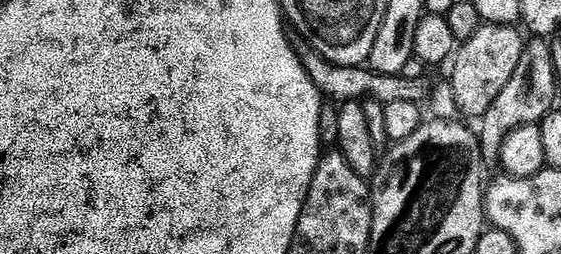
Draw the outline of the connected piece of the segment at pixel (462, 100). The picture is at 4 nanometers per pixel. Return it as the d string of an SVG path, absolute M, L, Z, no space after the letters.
M483 22L479 30L457 48L452 59L454 76L450 79L450 87L454 90L454 99L459 109L467 115L467 120L478 121L488 113L501 90L516 73L516 65L520 65L526 55L527 40L522 39L523 32L518 32L516 28L509 23Z

